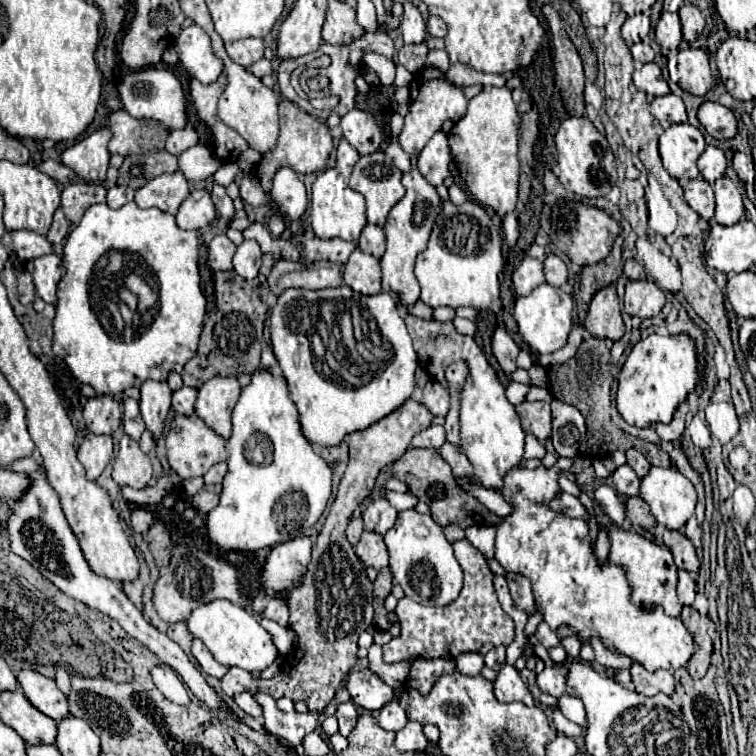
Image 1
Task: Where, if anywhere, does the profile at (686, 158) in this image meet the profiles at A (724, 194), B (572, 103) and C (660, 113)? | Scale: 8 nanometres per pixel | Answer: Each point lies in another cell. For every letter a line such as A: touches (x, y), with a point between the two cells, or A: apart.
A: apart
B: apart
C: touches (675, 123)

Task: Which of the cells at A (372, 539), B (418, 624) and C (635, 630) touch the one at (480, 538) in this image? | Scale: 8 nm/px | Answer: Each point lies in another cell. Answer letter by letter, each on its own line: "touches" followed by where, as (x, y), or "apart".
A: apart
B: touches (476, 548)
C: touches (494, 541)

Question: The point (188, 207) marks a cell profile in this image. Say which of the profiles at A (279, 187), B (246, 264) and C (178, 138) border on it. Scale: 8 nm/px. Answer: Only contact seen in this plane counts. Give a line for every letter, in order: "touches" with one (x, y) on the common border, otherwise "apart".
A: apart
B: apart
C: apart

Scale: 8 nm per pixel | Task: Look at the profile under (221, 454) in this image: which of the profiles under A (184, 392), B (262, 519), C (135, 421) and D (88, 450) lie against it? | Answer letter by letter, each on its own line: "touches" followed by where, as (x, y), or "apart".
A: touches (185, 414)
B: touches (226, 450)
C: apart
D: apart

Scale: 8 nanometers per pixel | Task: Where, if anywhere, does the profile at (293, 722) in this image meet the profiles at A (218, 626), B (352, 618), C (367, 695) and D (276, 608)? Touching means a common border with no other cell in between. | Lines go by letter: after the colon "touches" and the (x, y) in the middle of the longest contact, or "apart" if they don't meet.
A: apart
B: touches (266, 693)
C: apart
D: apart

